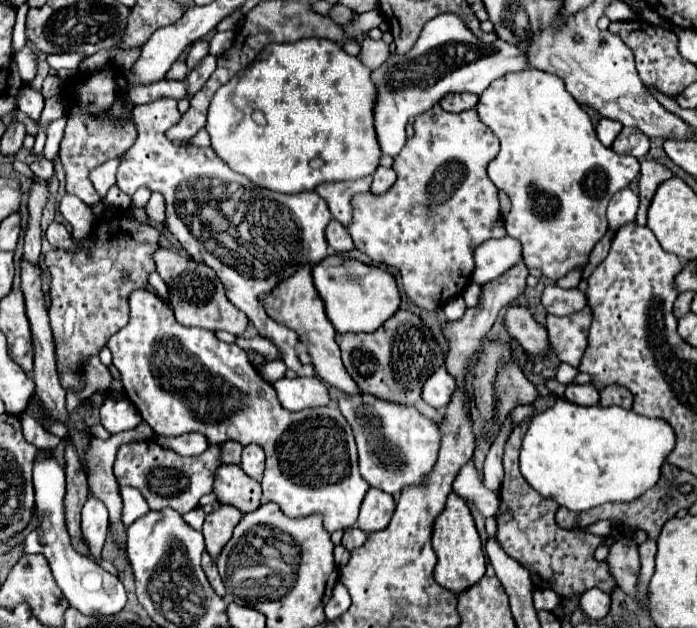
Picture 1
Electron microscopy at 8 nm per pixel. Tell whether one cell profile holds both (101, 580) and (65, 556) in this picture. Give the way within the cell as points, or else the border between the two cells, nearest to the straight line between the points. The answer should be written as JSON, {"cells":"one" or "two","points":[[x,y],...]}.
{"cells":"one","points":[[86,567]]}

